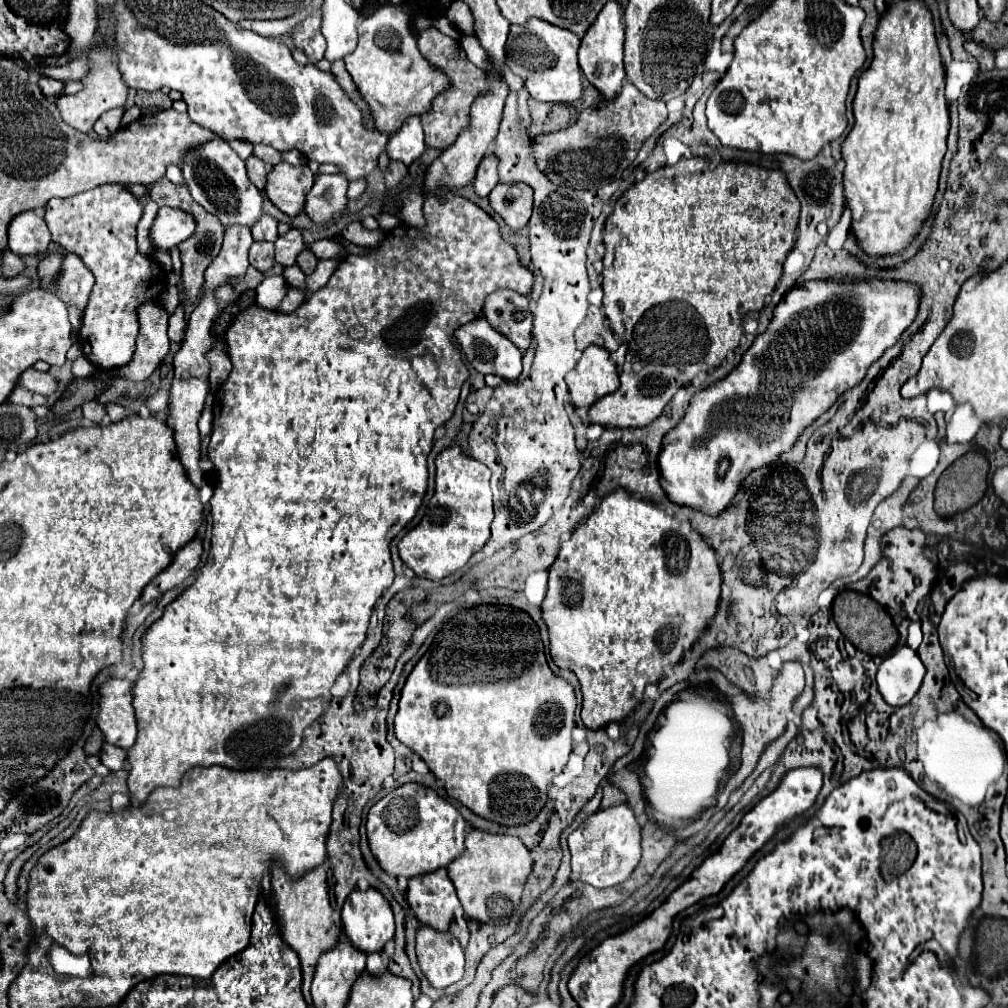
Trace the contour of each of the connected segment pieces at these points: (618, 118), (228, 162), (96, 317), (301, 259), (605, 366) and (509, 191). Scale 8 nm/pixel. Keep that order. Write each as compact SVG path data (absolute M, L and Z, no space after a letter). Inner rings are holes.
M624 80L622 90L612 100L584 110L574 126L530 138L536 166L540 166L540 172L548 174L550 182L556 186L574 184L574 188L586 190L602 186L602 182L610 184L618 180L622 172L634 162L640 146L666 120L666 116L668 112L662 100L646 98L636 86ZM598 108L602 108L602 116Z
M222 138L206 142L198 150L188 152L182 172L192 198L214 214L224 226L252 226L262 216L262 194L250 182L244 160Z
M102 184L68 198L52 198L46 204L44 218L52 232L52 242L60 244L66 252L80 256L96 278L78 334L84 356L104 370L128 364L138 336L138 306L158 302L166 290L162 266L140 254L136 244L136 224L142 218L138 198L132 196L128 186Z
M304 250L300 256L298 256L298 266L302 268L304 274L312 274L316 270L316 264L318 264L318 258L310 252L310 250Z
M588 346L572 372L566 374L570 400L576 408L590 408L598 398L618 390L618 370L602 346Z
M498 184L488 194L490 206L514 230L522 230L532 216L532 188L528 184Z

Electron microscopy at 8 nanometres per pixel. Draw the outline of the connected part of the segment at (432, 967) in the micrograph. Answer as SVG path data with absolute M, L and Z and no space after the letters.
M420 926L416 934L416 956L420 970L438 990L464 976L464 950L450 932Z

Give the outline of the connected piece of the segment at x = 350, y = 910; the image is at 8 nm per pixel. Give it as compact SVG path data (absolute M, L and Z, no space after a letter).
M368 888L366 892L354 890L348 896L348 902L342 908L342 926L346 938L352 942L356 950L364 950L364 954L382 952L386 942L394 938L394 914L388 904L388 900L374 888Z

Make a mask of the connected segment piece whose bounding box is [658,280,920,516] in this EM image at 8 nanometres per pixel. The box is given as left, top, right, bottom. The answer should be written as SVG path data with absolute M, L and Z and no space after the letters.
M812 280L812 282L804 282L802 286L790 290L786 296L784 296L784 302L778 304L778 308L774 308L774 318L770 322L770 326L766 328L764 334L756 336L754 344L750 346L750 350L744 354L742 362L720 382L712 384L710 388L698 392L688 410L686 410L686 416L682 420L682 424L678 424L676 428L672 428L664 440L662 440L662 450L660 450L660 456L658 456L658 468L660 468L660 478L662 478L662 488L666 492L666 496L670 498L670 502L674 504L680 504L680 506L688 506L688 508L694 508L694 510L700 510L708 516L718 516L720 512L724 512L730 504L732 504L732 498L736 496L740 484L744 482L744 478L756 470L756 468L762 468L762 466L768 466L772 462L776 462L780 458L780 454L784 452L790 452L796 444L796 440L800 438L800 434L804 432L804 428L808 428L820 414L824 414L836 400L840 394L844 394L846 390L854 388L856 384L862 382L866 370L870 364L874 364L886 348L894 346L898 342L898 338L902 336L902 332L914 322L916 318L916 312L918 312L918 304L920 304L920 290L908 282L884 282L884 280L872 280L872 282L820 282L820 280Z

